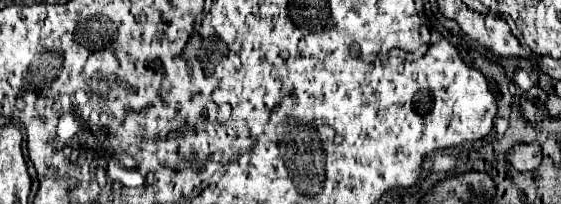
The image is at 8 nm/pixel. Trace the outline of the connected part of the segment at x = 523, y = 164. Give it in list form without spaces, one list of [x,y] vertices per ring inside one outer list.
[[[517,143],[507,151],[507,161],[517,169],[517,171],[529,171],[537,169],[541,163],[541,147],[537,143]]]

